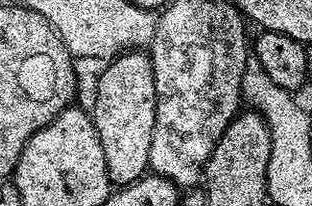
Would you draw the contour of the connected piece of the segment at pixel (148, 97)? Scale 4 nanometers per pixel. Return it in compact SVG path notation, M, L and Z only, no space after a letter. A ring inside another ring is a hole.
M126 50L109 62L104 73L98 77L95 104L90 108L92 124L96 130L98 141L102 145L102 153L106 157L106 173L109 184L117 188L127 187L129 183L137 183L149 170L150 141L153 140L155 119L155 83L151 57L143 50Z

